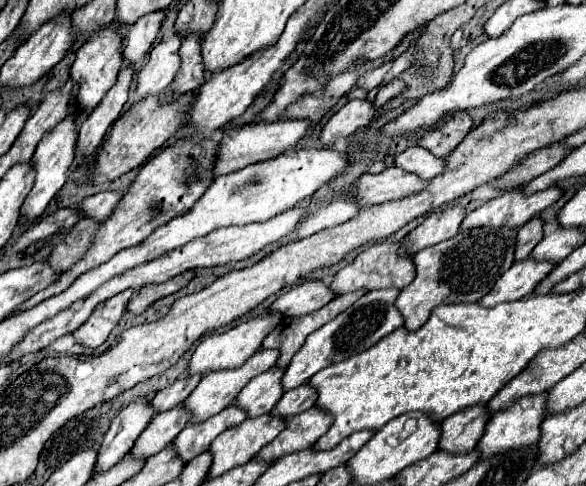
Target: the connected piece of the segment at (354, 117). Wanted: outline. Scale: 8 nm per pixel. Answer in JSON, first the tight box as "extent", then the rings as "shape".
{"extent":[318,99,376,147],"shape":[[[354,99],[348,101],[342,109],[338,109],[328,123],[322,127],[318,139],[324,143],[324,147],[332,147],[336,139],[350,137],[354,131],[366,127],[370,119],[376,117],[376,109],[372,101],[368,99]]]}

